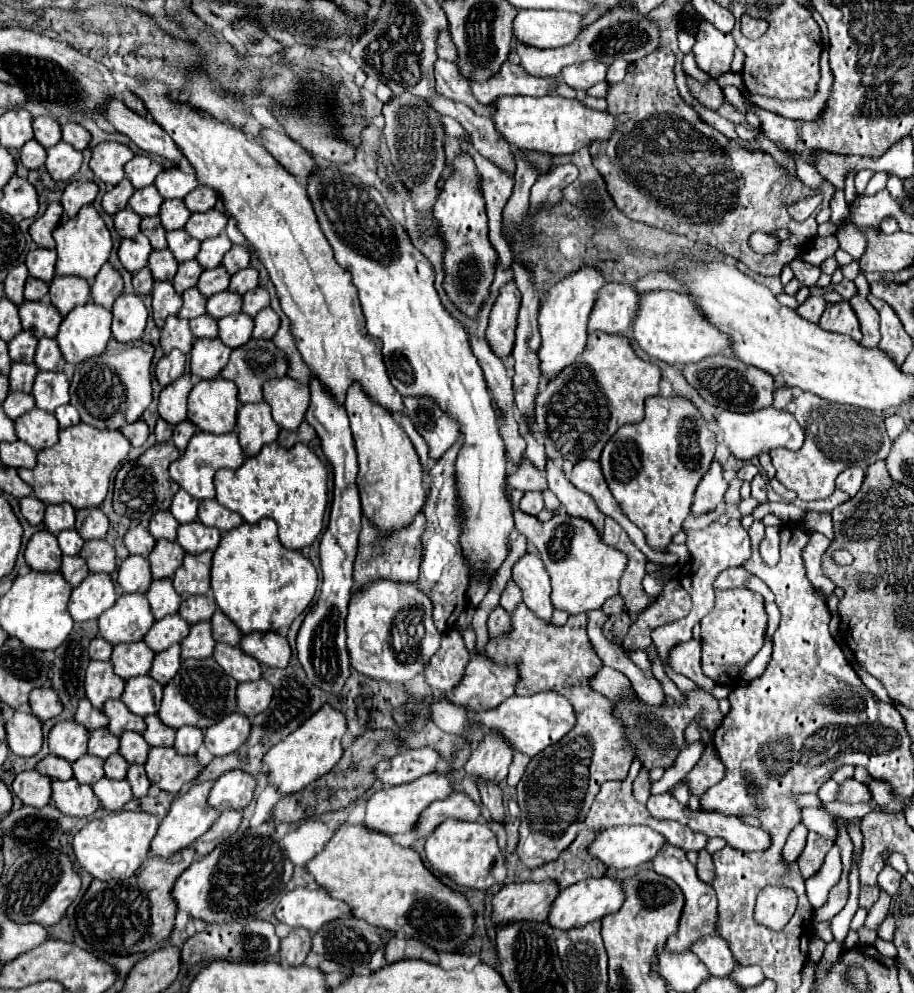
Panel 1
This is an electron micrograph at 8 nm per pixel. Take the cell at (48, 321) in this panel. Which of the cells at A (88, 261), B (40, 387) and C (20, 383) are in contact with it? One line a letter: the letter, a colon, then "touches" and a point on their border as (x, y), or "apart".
A: apart
B: apart
C: apart

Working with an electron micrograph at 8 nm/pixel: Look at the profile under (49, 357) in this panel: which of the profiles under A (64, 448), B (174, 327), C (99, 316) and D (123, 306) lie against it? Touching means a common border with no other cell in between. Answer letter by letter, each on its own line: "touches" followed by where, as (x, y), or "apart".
A: apart
B: apart
C: touches (60, 351)
D: apart

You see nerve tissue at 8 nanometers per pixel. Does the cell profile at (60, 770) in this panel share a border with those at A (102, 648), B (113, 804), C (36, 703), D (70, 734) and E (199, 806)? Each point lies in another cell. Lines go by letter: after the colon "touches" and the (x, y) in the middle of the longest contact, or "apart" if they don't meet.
A: apart
B: apart
C: apart
D: touches (61, 757)
E: apart

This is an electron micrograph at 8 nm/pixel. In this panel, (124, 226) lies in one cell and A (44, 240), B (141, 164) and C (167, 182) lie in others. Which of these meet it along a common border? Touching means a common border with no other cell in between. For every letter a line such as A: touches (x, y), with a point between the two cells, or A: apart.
A: apart
B: apart
C: apart

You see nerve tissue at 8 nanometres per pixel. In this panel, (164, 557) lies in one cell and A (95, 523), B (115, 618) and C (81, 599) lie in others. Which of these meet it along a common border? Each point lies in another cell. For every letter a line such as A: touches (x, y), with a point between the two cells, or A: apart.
A: apart
B: apart
C: apart

